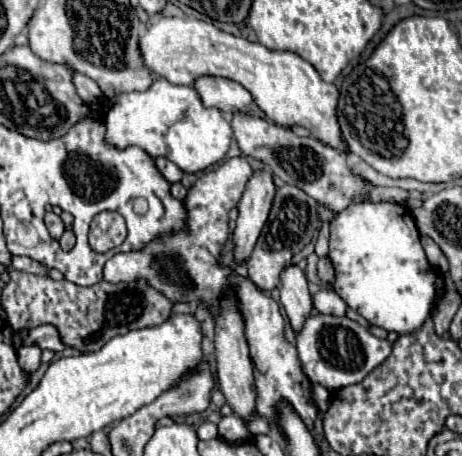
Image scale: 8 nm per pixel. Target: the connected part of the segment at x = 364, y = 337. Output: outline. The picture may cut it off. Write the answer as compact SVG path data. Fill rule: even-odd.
M314 314L304 322L302 330L296 332L296 352L310 382L336 392L344 386L360 382L370 370L382 364L390 356L392 346L388 340L372 336L364 326L346 316Z

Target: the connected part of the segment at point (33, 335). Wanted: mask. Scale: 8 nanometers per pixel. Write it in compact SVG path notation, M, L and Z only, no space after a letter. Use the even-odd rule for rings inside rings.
M44 324L44 326L38 326L38 328L30 330L30 334L24 342L18 338L18 334L14 334L14 342L16 342L16 348L20 348L22 344L26 344L26 346L28 344L38 344L42 350L48 348L48 350L54 350L54 352L60 352L60 350L66 348L62 344L62 338L60 338L58 330L52 324Z

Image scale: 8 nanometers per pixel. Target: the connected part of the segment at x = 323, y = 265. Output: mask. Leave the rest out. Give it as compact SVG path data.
M326 256L318 260L318 278L322 282L332 282L334 280L334 268L332 268L332 262Z

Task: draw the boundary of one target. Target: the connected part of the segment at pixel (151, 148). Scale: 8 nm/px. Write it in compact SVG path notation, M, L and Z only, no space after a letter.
M156 78L148 90L134 90L110 98L104 108L106 140L116 148L140 146L152 158L166 156L184 172L200 172L220 162L230 146L230 122L216 108L206 108L194 86L176 86Z

